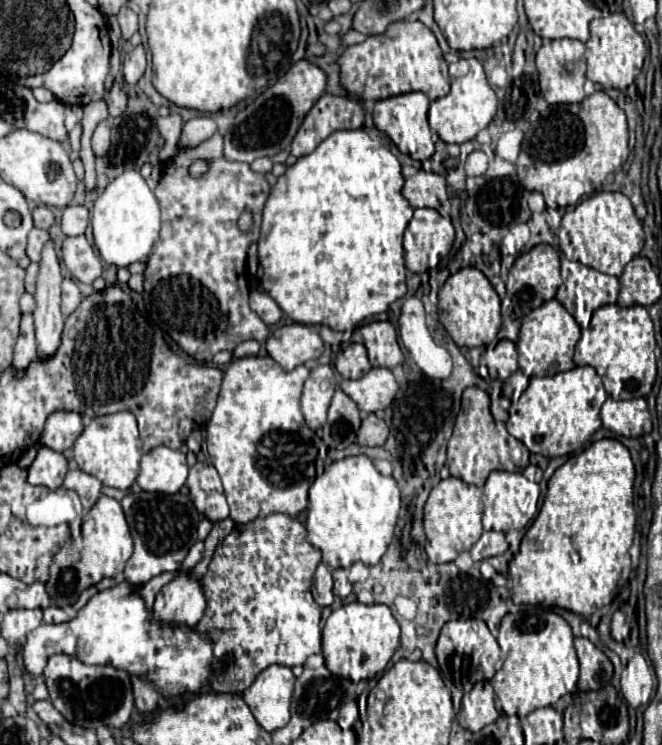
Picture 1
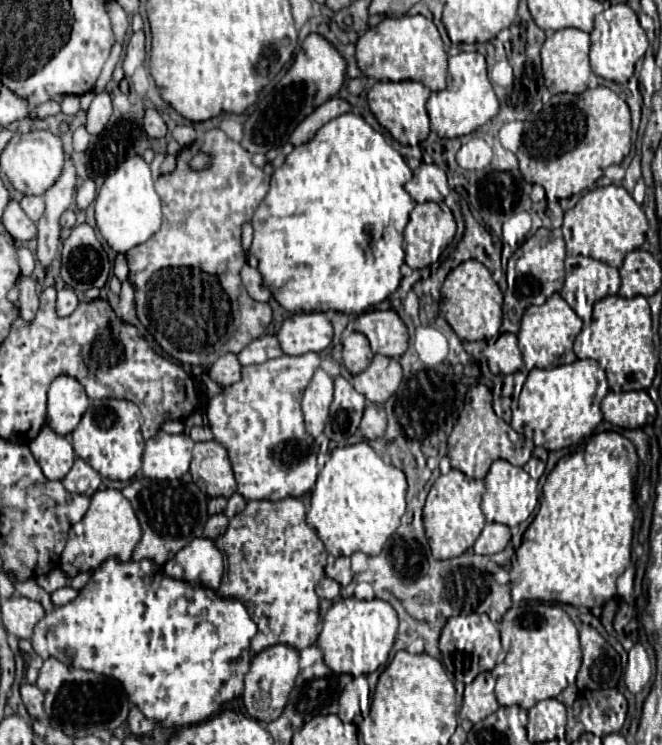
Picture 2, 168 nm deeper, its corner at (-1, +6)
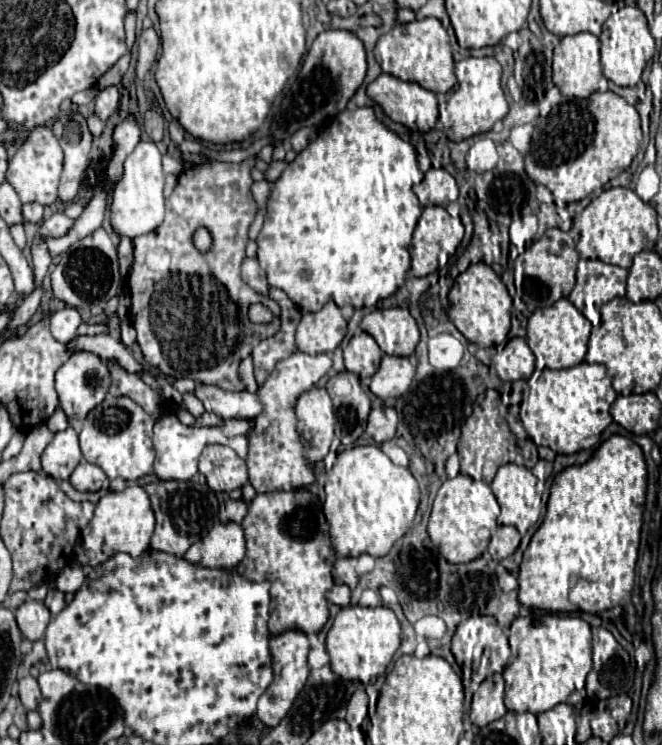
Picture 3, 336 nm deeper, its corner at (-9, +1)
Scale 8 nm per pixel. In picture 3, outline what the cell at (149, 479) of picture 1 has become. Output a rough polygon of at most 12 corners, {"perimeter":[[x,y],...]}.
{"perimeter":[[160,416],[152,430],[154,474],[190,480],[206,444],[226,444],[245,459],[246,434]]}

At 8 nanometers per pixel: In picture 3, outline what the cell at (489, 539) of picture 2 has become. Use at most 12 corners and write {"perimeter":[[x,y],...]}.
{"perimeter":[[498,526],[488,552],[494,560],[514,554],[520,534],[514,526]]}

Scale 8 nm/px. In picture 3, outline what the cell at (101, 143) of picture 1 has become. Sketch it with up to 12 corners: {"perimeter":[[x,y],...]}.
{"perimeter":[[118,88],[100,90],[94,112],[106,122],[116,112]]}

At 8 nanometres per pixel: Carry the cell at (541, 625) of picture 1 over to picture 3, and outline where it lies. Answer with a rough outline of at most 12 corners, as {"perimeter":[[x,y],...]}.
{"perimeter":[[518,616],[502,673],[508,711],[566,702],[592,664],[590,624]]}

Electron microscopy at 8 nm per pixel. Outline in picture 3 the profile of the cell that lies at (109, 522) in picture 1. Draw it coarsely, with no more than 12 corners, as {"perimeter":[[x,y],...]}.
{"perimeter":[[142,486],[104,494],[75,546],[90,566],[140,556],[154,532]]}

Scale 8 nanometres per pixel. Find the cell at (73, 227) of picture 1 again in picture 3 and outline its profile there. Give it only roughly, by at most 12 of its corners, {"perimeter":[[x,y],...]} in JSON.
{"perimeter":[[62,212],[38,222],[44,236],[64,236],[72,222]]}

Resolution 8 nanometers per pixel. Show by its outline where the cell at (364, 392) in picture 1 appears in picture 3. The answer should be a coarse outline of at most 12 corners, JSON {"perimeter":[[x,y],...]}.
{"perimeter":[[384,354],[370,390],[382,400],[408,390],[410,358]]}

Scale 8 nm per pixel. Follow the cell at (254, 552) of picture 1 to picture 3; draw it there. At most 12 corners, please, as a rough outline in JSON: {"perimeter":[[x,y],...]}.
{"perimeter":[[308,488],[256,494],[238,572],[270,632],[320,632],[336,554]]}

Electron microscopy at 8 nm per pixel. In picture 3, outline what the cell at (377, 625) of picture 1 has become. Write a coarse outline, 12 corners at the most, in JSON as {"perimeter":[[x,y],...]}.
{"perimeter":[[346,606],[326,634],[332,672],[370,684],[400,622],[386,606]]}

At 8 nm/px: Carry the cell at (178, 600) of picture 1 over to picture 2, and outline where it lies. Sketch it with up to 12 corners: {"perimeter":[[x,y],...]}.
{"perimeter":[[194,539],[162,567],[172,579],[218,589],[224,555]]}

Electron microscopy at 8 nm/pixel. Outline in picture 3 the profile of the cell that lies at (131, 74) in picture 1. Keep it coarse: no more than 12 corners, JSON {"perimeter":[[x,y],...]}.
{"perimeter":[[154,28],[136,38],[136,76],[144,78],[156,60],[160,38]]}

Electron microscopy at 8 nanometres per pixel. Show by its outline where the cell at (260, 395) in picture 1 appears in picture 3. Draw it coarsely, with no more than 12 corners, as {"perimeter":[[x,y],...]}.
{"perimeter":[[294,352],[258,388],[248,432],[256,492],[314,482],[296,432],[296,398],[332,368]]}

